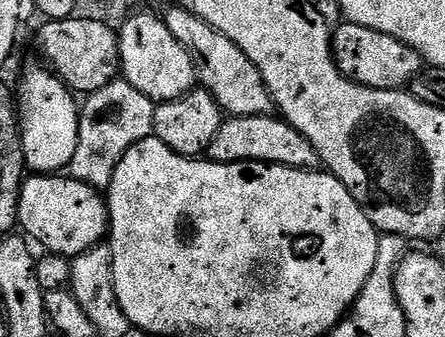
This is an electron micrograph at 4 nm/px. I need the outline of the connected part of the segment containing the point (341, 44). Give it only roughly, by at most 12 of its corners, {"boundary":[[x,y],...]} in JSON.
{"boundary":[[342,21],[337,71],[367,88],[399,90],[421,73],[407,44]]}

